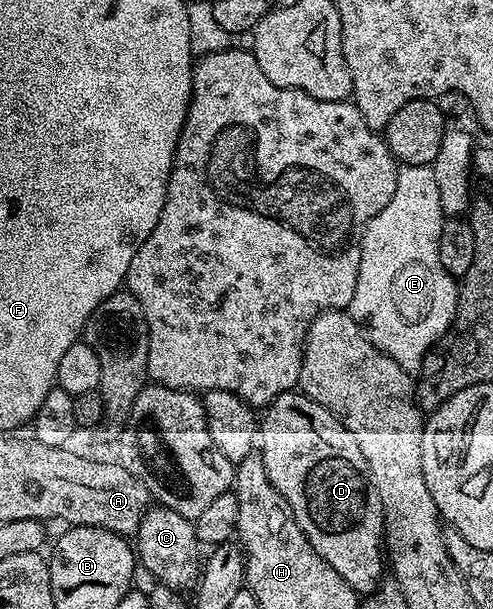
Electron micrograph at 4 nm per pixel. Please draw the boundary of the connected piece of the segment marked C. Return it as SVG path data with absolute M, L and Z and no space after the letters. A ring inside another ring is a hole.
M154 504L146 509L135 534L135 557L154 578L154 582L178 591L192 590L203 568L203 546L197 540L193 522L179 511L171 511L166 505ZM202 552L202 553L201 553Z

